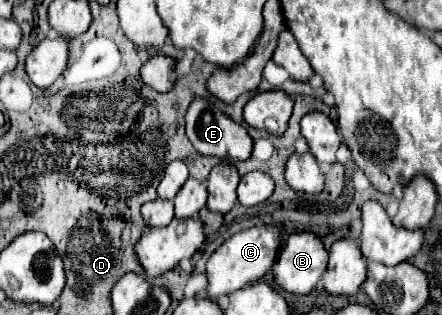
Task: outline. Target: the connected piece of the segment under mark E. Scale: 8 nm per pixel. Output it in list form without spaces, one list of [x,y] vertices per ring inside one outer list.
[[[196,97],[192,101],[192,105],[188,107],[186,135],[198,153],[210,155],[210,157],[220,157],[220,159],[248,159],[252,153],[252,145],[254,145],[252,137],[240,123],[232,121],[228,115],[224,115],[216,105],[212,105],[204,97]]]

